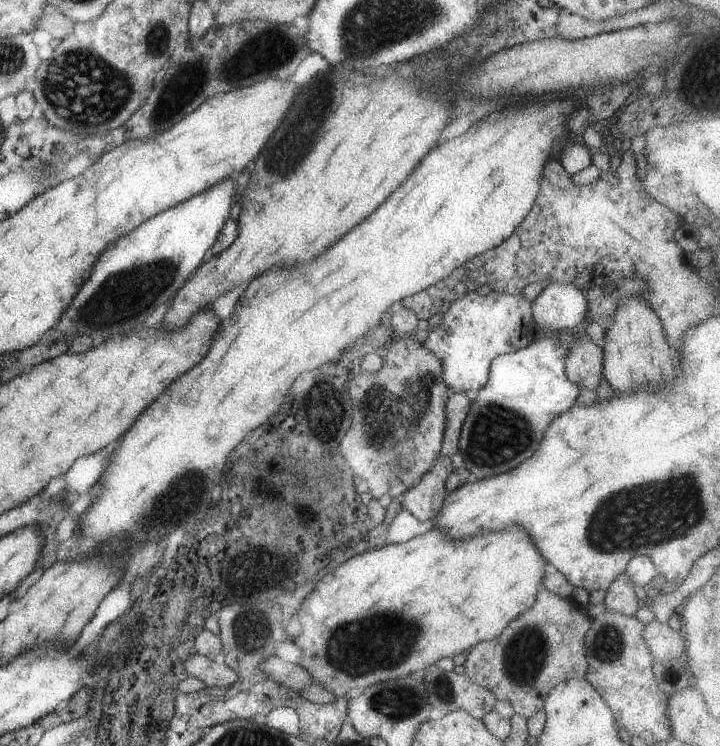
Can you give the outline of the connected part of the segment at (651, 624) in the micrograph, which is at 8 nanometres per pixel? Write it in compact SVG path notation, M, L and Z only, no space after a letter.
M656 618L644 621L642 636L647 644L653 660L677 659L684 647L681 631L675 631Z

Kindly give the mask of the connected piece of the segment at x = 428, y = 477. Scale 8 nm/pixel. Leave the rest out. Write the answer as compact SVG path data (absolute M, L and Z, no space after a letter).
M449 456L437 458L432 467L420 476L419 482L401 494L401 507L420 521L434 517L446 494L444 482L451 469Z

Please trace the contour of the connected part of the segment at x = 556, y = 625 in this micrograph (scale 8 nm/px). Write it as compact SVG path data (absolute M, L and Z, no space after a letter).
M538 588L532 605L511 619L496 639L481 641L471 647L463 664L464 675L471 682L487 688L496 699L509 702L515 713L528 719L542 708L552 686L559 681L584 678L588 662L584 657L583 639L590 621L585 608L574 600L561 598L545 588Z

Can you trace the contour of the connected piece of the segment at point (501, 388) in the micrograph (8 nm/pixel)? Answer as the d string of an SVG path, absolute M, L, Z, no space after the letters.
M543 337L511 353L497 355L490 362L487 384L472 395L469 410L459 429L458 453L463 466L475 479L507 472L529 458L539 446L547 424L574 404L579 388L566 377L564 362L567 355L567 345L561 344L559 339Z

